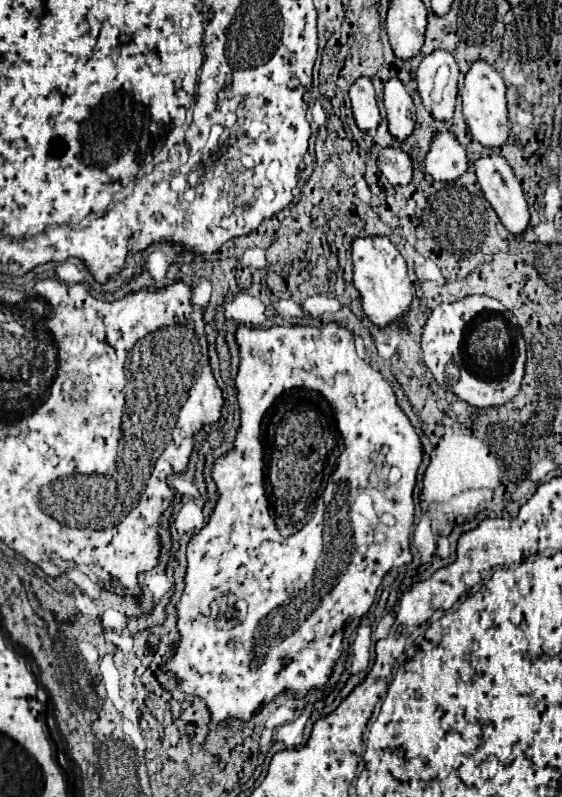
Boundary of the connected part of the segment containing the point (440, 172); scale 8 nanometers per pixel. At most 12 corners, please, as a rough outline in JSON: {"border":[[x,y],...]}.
{"border":[[448,131],[432,137],[426,171],[454,181],[466,171],[466,151]]}

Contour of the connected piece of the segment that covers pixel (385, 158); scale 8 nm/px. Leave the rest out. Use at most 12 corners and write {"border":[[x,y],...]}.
{"border":[[398,147],[378,153],[378,169],[390,185],[408,185],[410,153]]}

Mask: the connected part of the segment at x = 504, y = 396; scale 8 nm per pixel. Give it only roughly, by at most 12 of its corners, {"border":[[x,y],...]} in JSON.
{"border":[[500,301],[440,303],[422,333],[438,385],[474,407],[522,383],[526,343]]}

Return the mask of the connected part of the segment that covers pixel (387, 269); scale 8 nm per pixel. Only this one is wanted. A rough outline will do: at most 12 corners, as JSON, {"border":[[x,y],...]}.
{"border":[[382,235],[352,241],[354,287],[378,327],[400,321],[412,283]]}

